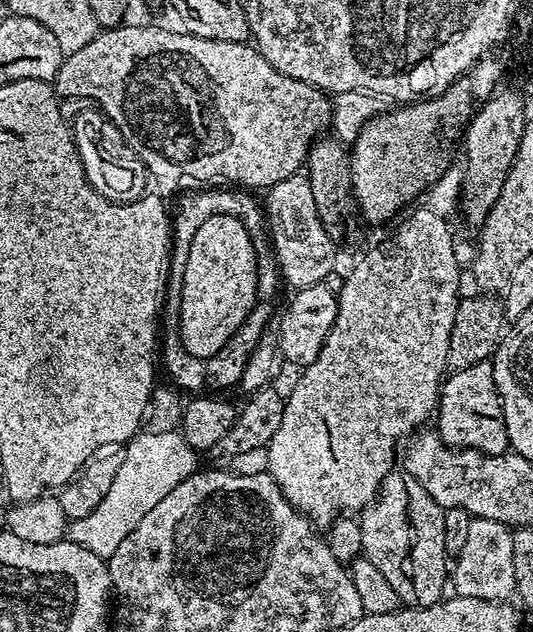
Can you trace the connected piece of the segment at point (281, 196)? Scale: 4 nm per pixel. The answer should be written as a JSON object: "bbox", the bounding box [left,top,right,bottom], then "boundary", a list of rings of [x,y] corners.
{"bbox":[262,172,337,288],"boundary":[[[297,172],[278,184],[267,187],[268,199],[262,207],[267,218],[268,235],[279,266],[279,277],[292,288],[318,286],[332,270],[337,243],[326,232],[314,204],[314,194],[303,173]]]}

